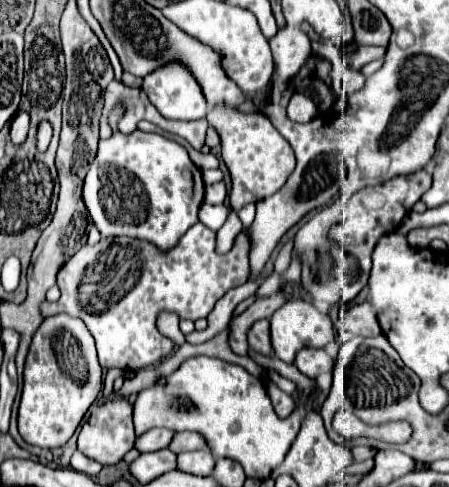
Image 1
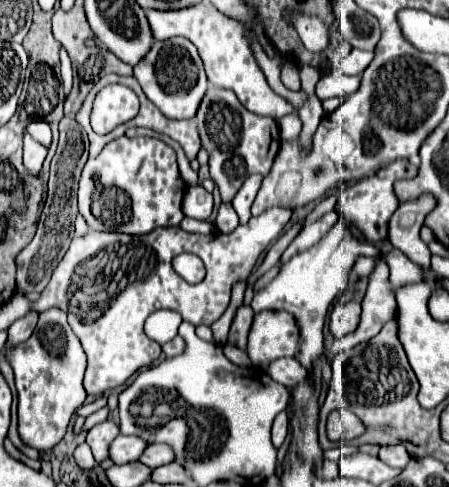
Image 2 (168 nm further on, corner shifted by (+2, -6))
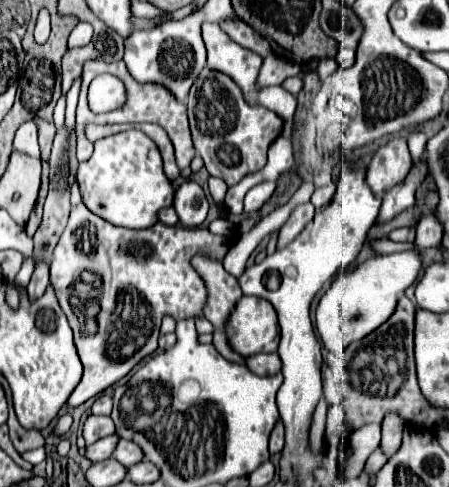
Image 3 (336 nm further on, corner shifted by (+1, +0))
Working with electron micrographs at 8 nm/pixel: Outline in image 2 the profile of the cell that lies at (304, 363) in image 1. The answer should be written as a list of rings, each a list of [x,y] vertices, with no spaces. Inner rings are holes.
[[[298,358],[274,360],[274,364],[270,364],[266,372],[272,376],[272,380],[284,384],[286,388],[294,388],[308,378],[308,370],[298,362]]]

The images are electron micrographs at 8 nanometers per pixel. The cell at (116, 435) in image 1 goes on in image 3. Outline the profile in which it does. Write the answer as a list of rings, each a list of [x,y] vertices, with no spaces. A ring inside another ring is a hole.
[[[87,416],[85,424],[83,424],[83,438],[87,444],[93,444],[105,436],[111,436],[115,432],[113,420],[109,416]]]

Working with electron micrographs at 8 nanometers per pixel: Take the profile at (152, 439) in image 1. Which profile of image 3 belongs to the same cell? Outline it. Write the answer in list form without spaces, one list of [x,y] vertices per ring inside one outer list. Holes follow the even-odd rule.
[[[113,434],[113,436],[107,436],[107,438],[91,444],[91,446],[85,446],[85,458],[87,458],[89,462],[101,462],[101,460],[111,458],[117,440],[119,440],[119,436]]]

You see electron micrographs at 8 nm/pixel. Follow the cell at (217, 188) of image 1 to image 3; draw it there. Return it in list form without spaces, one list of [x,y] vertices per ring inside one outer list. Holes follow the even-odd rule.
[[[187,180],[187,182],[183,182],[179,186],[179,190],[175,194],[173,208],[175,208],[177,216],[179,216],[179,224],[181,226],[185,226],[185,228],[197,228],[205,220],[209,204],[207,204],[203,188],[197,182]]]

